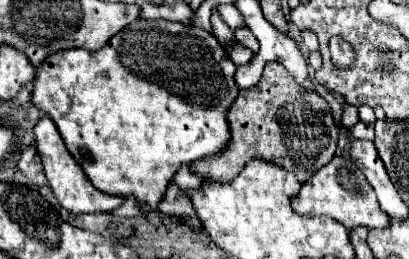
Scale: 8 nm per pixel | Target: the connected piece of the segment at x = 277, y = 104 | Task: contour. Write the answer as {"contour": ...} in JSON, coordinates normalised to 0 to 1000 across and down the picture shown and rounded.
{"contour":[[[650,243],[636,320],[621,344],[592,351],[577,390],[557,421],[557,490],[562,490],[562,544],[548,568],[548,583],[484,614],[465,637],[474,668],[484,668],[494,691],[518,699],[567,699],[577,668],[587,668],[592,637],[611,606],[655,614],[665,629],[694,645],[694,614],[724,614],[714,622],[709,653],[729,683],[733,707],[743,707],[773,653],[797,637],[826,552],[826,483],[817,467],[807,398],[773,351],[748,351],[729,336],[719,297],[685,251],[685,243]]]}

